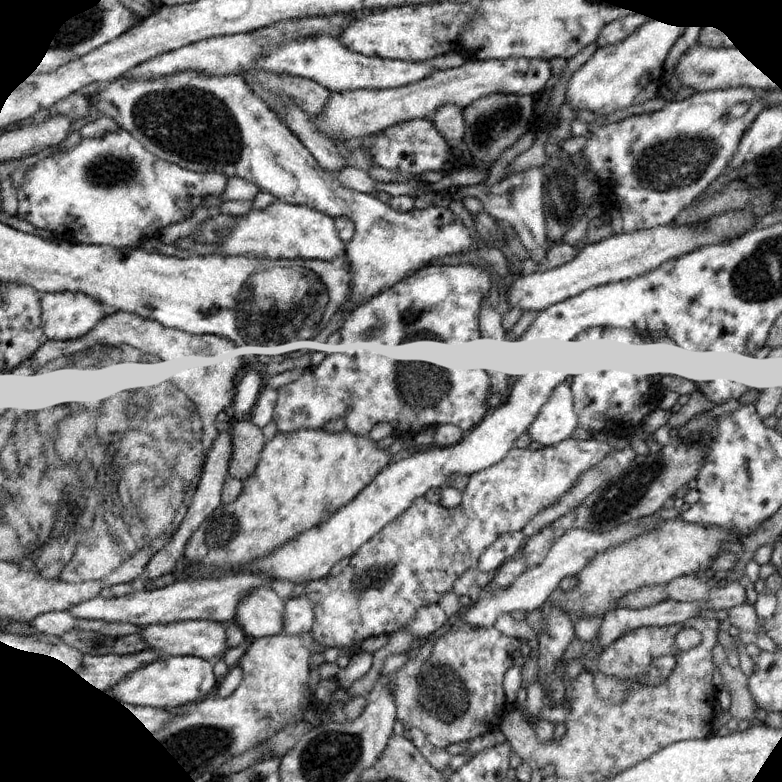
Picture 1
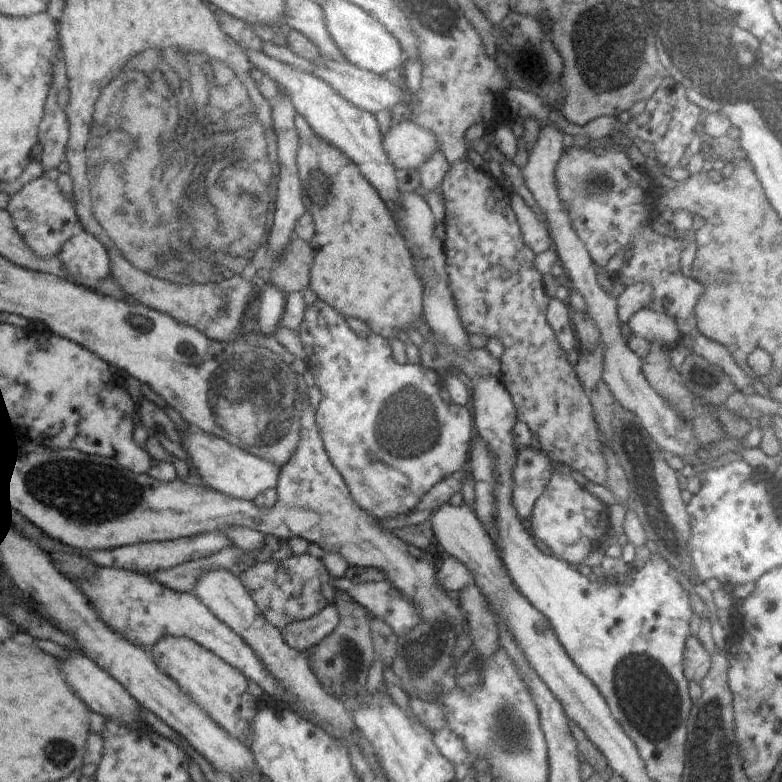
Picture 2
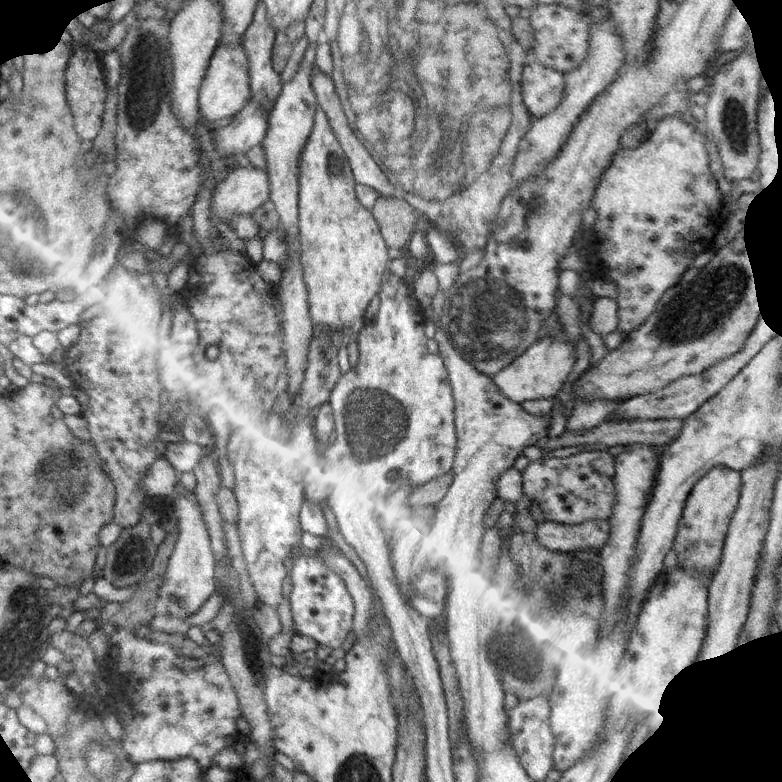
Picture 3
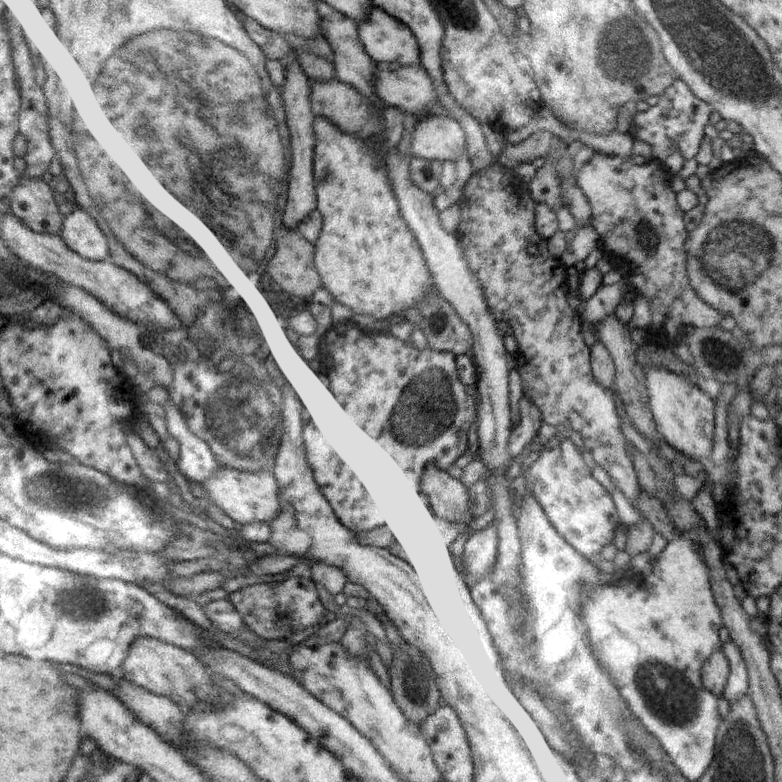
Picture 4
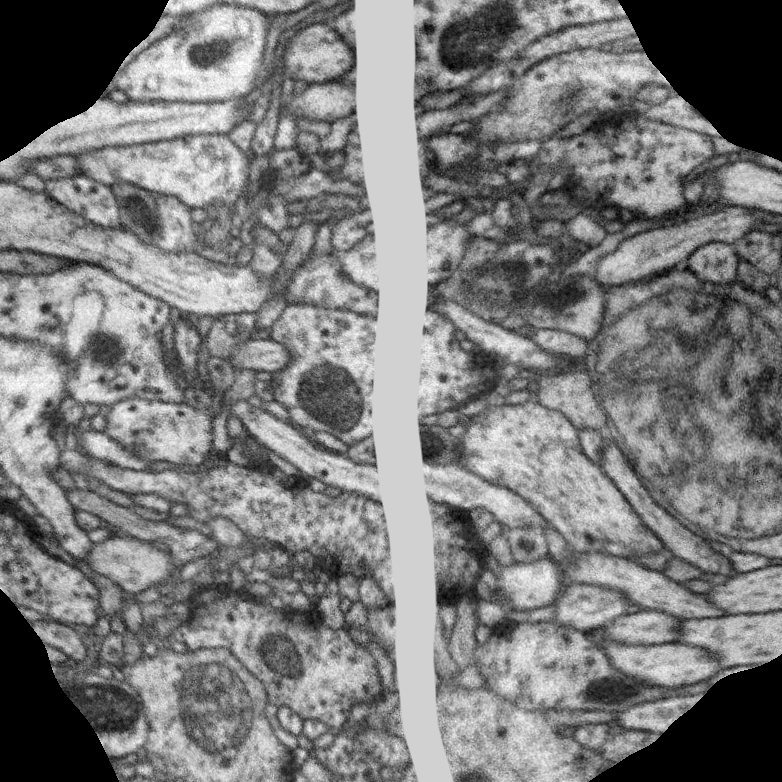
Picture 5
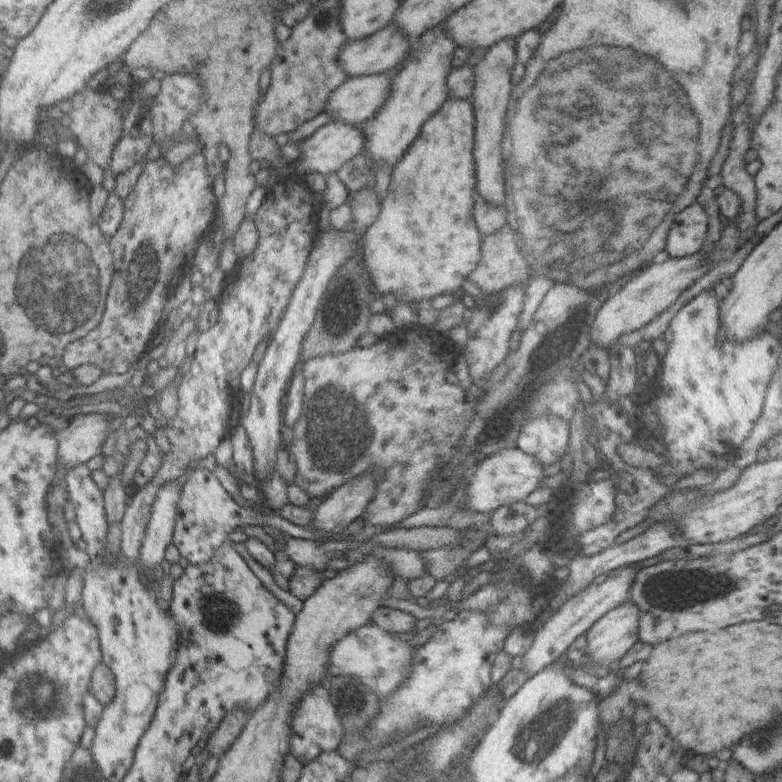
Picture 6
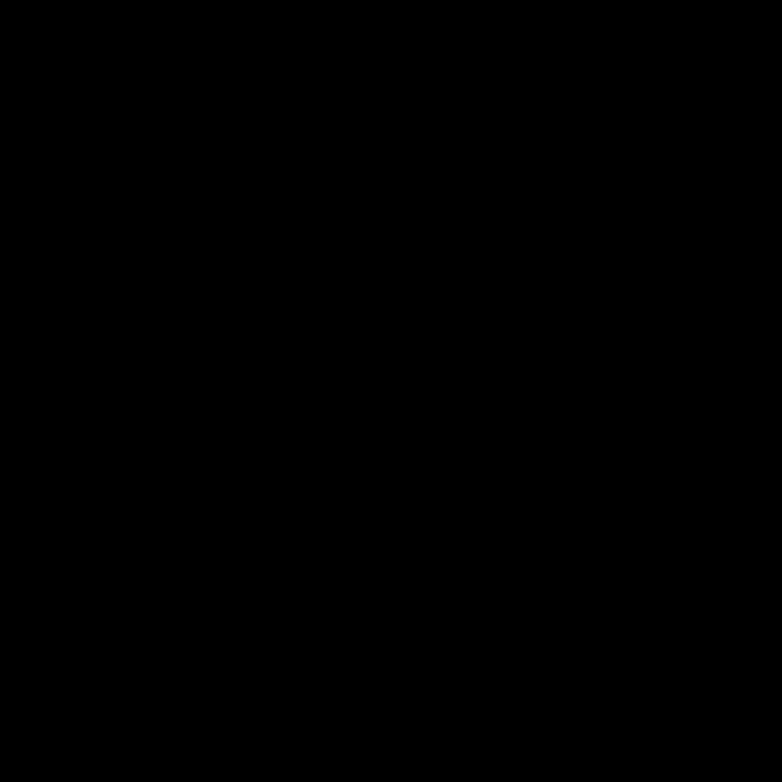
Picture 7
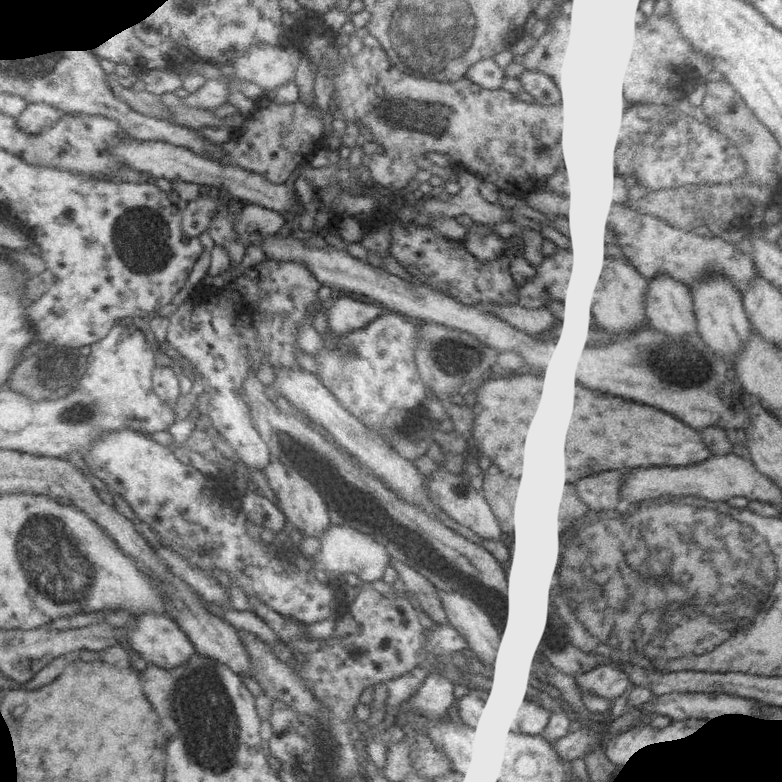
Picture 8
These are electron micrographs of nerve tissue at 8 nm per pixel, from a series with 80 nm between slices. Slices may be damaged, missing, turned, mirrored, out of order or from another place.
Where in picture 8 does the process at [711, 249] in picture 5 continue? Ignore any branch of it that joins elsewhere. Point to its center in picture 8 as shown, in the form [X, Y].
[603, 681]

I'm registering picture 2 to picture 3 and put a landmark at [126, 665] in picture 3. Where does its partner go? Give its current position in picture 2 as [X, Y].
[760, 466]

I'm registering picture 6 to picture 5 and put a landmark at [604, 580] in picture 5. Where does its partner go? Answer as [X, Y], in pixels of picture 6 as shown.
[402, 106]

